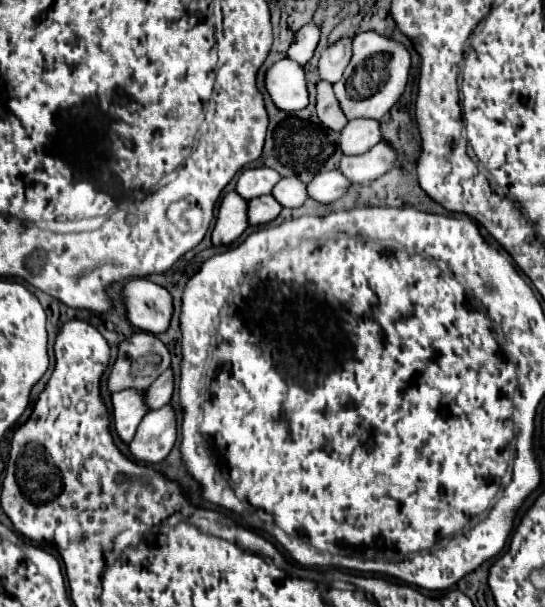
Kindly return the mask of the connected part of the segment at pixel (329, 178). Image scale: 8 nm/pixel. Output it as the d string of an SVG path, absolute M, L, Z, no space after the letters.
M330 170L314 176L314 180L308 184L308 196L320 204L330 204L342 198L348 186L350 182L346 182L346 178L338 174L338 170Z

